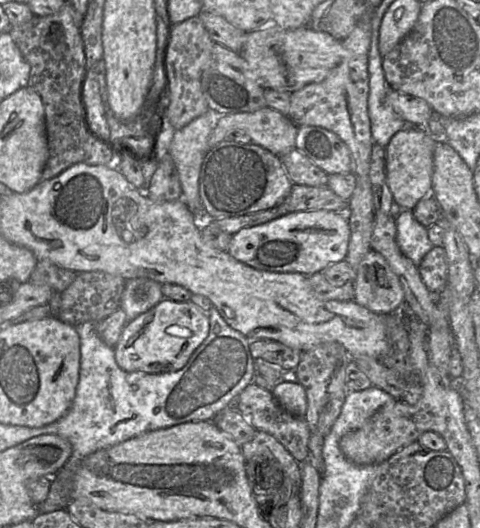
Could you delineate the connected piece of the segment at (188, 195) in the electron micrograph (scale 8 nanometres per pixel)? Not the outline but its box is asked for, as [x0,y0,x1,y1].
[167,109,221,222]

